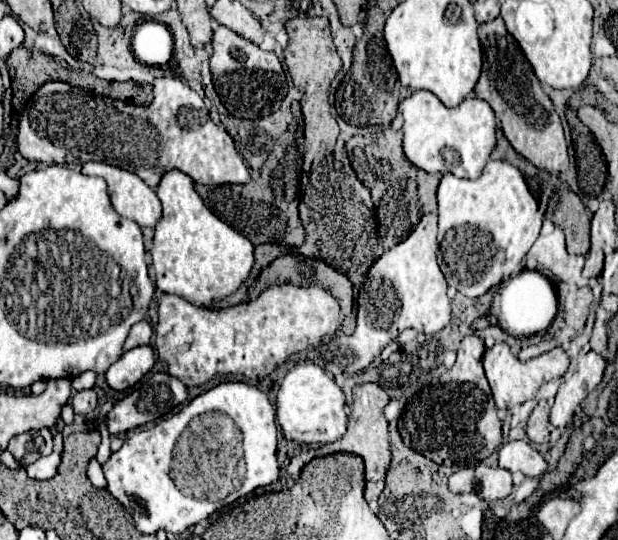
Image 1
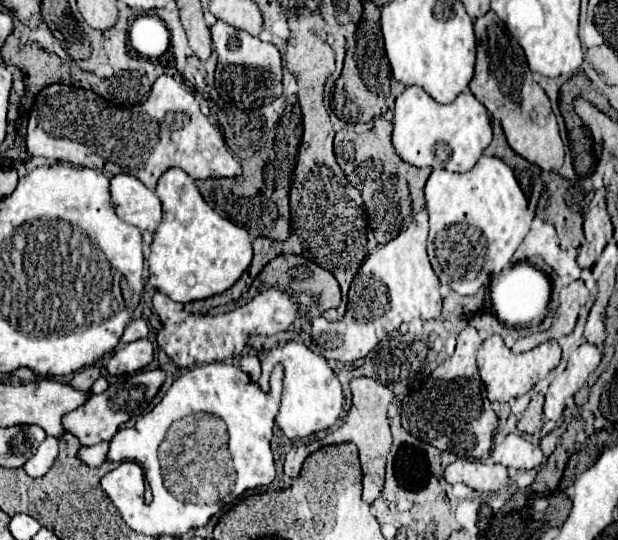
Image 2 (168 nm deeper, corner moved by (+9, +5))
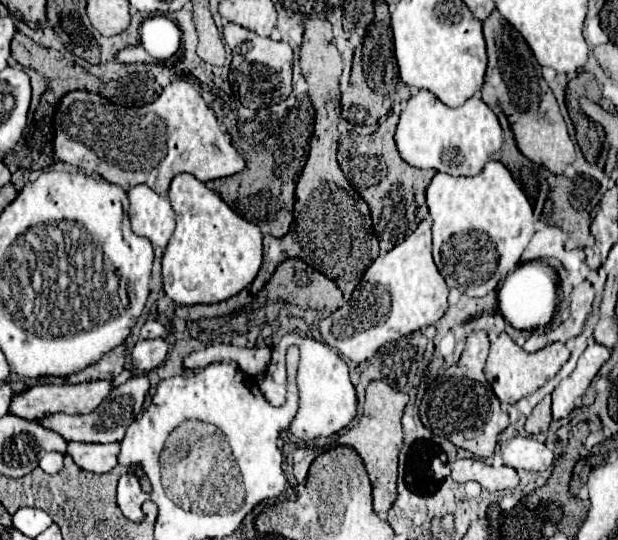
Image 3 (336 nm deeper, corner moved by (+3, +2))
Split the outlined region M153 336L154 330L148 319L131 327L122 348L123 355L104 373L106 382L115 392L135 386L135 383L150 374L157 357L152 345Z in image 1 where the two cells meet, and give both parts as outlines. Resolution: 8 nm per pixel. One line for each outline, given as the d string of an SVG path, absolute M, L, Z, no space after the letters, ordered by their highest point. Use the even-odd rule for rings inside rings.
M148 319L139 321L131 327L122 349L123 351L130 351L130 349L134 349L134 347L152 345L153 336L154 330L150 326Z
M143 345L124 351L119 360L104 373L106 382L115 392L133 387L140 379L150 374L156 357L153 345Z

